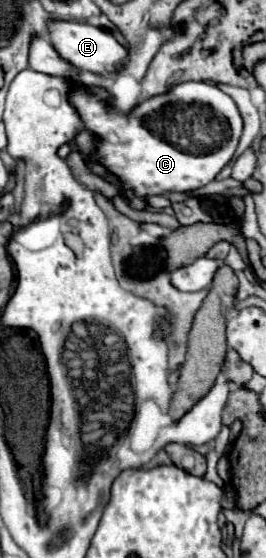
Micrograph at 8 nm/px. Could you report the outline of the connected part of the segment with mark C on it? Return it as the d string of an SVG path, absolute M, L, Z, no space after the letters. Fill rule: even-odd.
M39 35L31 41L29 67L69 83L71 105L79 113L85 129L97 137L89 159L101 163L117 177L121 197L133 209L147 209L147 197L151 195L165 195L171 191L187 193L205 187L231 161L237 149L243 119L235 101L213 83L179 83L167 93L139 103L129 113L121 113L103 87L87 85L79 79L79 71L59 57L47 35ZM109 133L119 137L117 143L109 141Z

